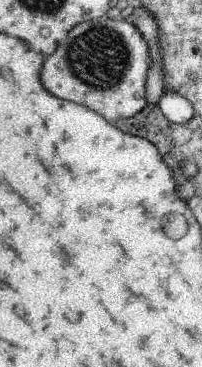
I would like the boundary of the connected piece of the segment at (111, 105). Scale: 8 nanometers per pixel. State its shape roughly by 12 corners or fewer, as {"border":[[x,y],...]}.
{"border":[[81,22],[41,66],[57,98],[107,122],[145,106],[139,30]]}

